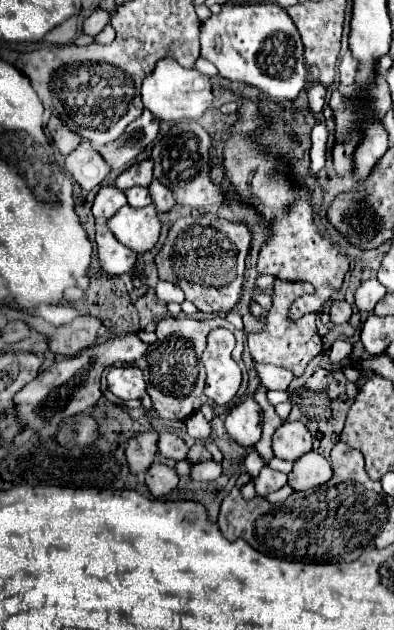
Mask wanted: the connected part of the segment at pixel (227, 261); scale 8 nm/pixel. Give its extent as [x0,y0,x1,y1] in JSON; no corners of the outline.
[156,216,250,314]

